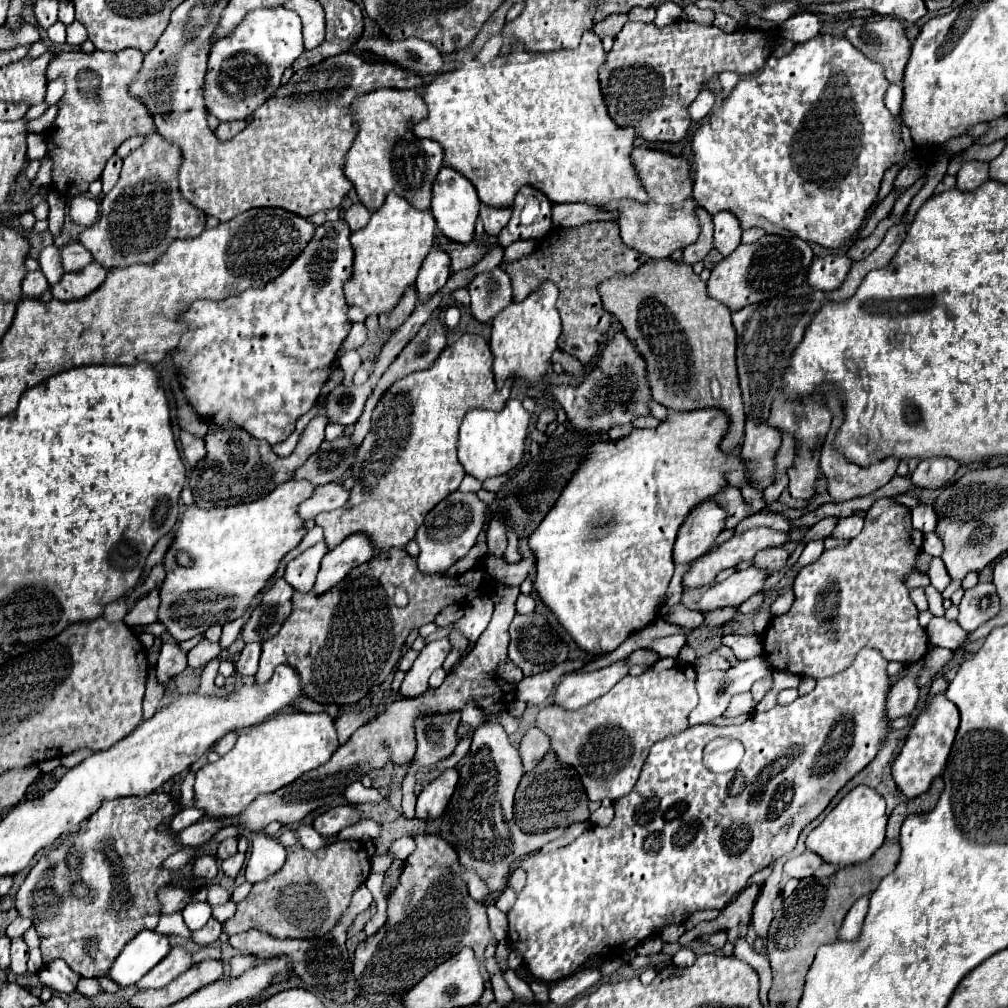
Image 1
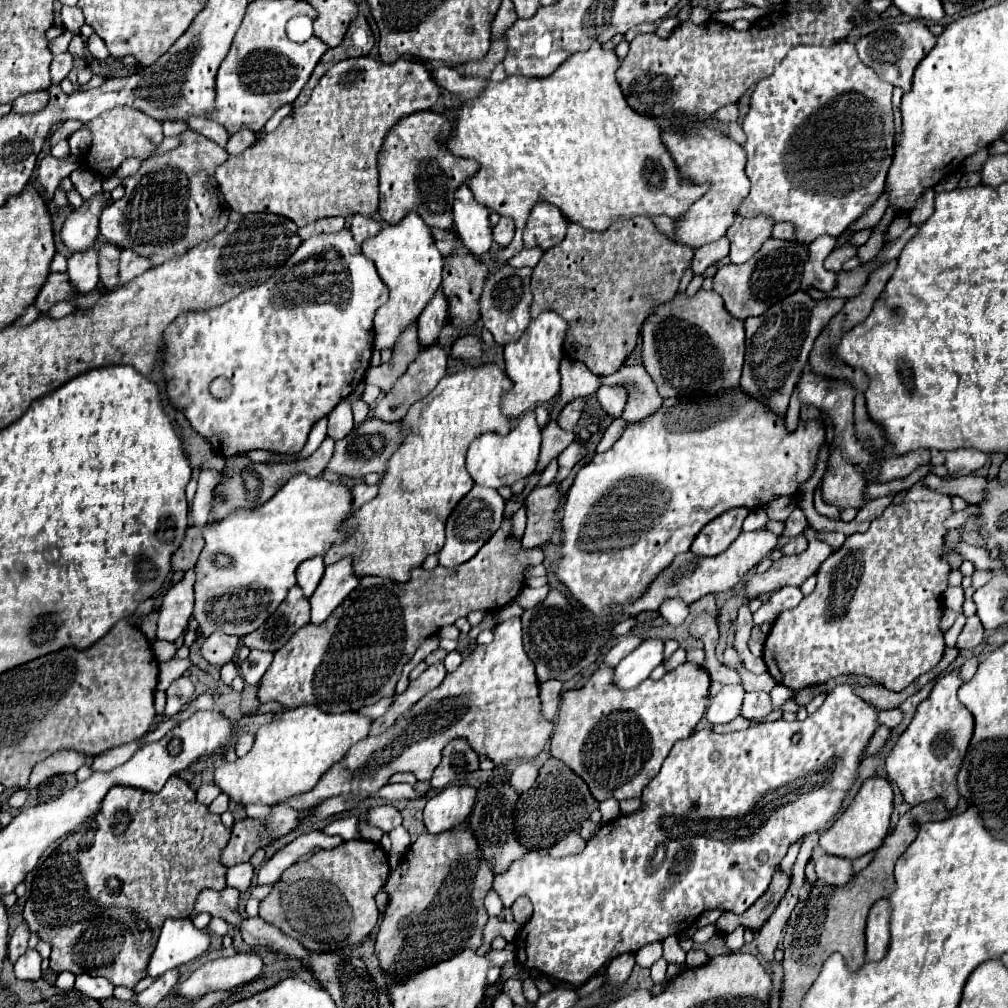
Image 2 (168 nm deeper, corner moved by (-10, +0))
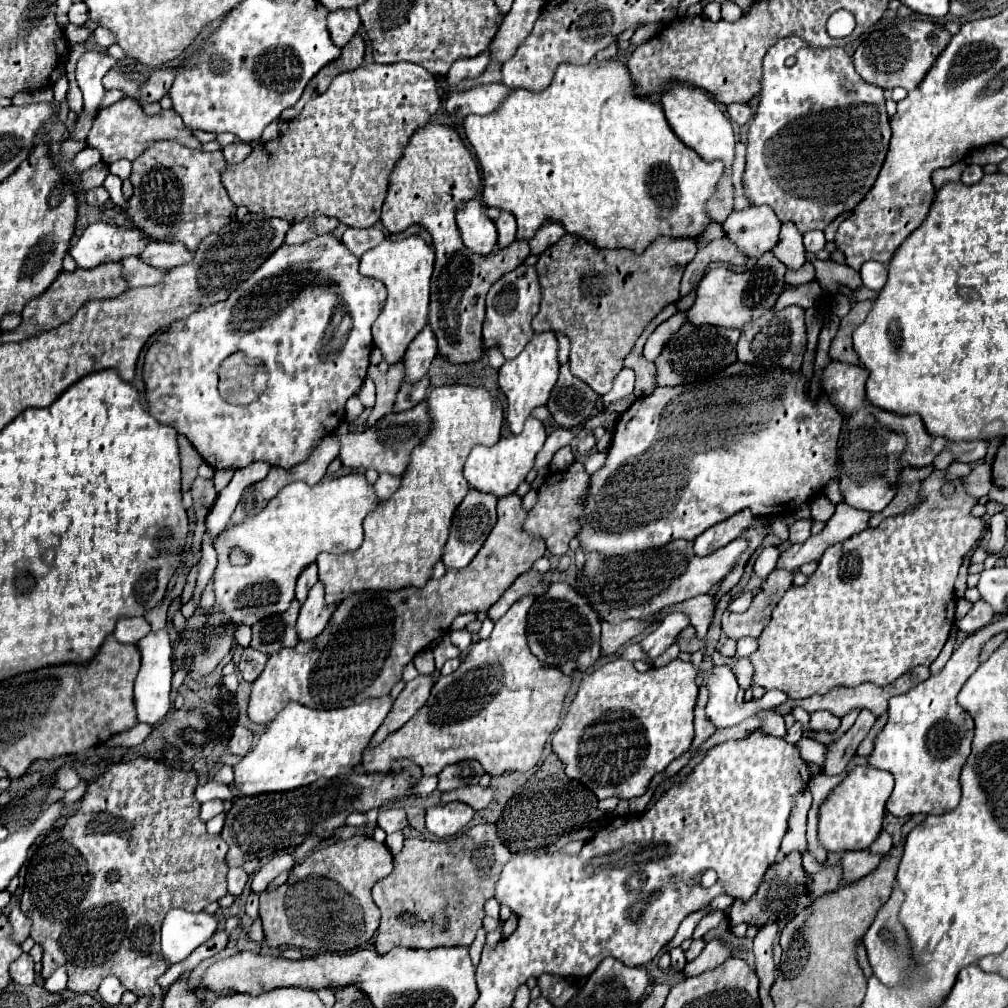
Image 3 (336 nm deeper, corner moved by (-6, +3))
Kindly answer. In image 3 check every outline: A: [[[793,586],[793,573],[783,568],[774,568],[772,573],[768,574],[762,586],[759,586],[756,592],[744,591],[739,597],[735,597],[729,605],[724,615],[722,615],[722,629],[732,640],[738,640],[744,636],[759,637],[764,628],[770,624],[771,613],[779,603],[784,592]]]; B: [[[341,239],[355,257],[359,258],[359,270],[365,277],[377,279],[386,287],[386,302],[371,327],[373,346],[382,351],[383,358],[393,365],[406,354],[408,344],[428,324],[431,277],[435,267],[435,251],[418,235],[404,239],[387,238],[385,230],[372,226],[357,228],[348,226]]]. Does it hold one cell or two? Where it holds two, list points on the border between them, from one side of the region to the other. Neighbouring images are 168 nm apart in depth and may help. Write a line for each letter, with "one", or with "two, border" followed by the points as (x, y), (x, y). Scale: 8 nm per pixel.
A: two, border (754, 593), (749, 607), (744, 612), (733, 612), (727, 609)
B: two, border (386, 238), (369, 248), (359, 258)

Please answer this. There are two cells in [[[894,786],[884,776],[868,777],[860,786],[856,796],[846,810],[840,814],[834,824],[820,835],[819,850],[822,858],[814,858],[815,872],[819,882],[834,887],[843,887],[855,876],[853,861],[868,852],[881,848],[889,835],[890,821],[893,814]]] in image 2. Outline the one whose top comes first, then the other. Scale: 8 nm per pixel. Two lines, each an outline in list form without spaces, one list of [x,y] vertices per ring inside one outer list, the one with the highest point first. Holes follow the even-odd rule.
[[[885,775],[866,778],[851,804],[840,814],[834,824],[820,835],[818,847],[820,852],[854,861],[868,852],[875,852],[881,848],[883,841],[889,835],[890,818],[893,814],[893,789],[894,786]]]
[[[820,854],[814,858],[815,872],[819,882],[834,887],[843,887],[855,876],[853,861],[841,856]]]

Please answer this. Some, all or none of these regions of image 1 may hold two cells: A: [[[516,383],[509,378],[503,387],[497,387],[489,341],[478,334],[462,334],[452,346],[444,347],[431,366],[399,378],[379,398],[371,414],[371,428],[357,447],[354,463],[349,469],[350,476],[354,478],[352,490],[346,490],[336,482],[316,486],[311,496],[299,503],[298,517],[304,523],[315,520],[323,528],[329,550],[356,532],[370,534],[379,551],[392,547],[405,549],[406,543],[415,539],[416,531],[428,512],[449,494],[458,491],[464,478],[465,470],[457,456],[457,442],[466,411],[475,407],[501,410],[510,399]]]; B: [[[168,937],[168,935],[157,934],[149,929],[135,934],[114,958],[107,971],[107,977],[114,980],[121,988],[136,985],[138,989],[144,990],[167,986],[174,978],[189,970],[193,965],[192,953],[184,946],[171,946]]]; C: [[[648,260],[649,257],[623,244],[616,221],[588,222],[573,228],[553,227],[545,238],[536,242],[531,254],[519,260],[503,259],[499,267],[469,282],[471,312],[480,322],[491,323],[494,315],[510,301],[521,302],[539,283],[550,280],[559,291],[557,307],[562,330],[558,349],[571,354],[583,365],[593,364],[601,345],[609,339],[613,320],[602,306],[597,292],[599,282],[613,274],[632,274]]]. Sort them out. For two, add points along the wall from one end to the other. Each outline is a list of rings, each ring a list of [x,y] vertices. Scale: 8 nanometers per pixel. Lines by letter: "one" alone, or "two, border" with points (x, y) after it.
A: two, border (349, 491), (346, 501), (342, 505), (335, 509), (322, 511), (315, 519)
B: two, border (171, 946), (168, 952), (134, 984)
C: two, border (498, 267), (501, 267), (507, 273), (513, 300)

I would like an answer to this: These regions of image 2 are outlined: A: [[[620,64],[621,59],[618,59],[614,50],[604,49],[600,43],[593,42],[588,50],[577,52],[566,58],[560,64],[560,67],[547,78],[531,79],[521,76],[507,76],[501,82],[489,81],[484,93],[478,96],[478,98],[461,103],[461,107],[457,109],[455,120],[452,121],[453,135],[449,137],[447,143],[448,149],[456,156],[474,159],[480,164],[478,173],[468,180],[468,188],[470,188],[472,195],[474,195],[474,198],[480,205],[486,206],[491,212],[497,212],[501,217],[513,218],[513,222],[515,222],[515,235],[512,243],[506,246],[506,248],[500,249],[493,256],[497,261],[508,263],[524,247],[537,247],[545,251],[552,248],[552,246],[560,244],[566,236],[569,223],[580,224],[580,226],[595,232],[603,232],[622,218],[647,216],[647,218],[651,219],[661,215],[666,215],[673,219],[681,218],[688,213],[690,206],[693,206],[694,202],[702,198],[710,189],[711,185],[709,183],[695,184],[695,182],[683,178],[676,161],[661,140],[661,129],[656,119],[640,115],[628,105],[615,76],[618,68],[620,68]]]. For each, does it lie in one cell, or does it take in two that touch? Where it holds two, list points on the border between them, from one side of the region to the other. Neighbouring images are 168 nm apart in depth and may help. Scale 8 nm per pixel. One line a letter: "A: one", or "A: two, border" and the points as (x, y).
A: two, border (568, 223), (555, 205), (540, 201), (529, 213), (522, 230), (524, 246)

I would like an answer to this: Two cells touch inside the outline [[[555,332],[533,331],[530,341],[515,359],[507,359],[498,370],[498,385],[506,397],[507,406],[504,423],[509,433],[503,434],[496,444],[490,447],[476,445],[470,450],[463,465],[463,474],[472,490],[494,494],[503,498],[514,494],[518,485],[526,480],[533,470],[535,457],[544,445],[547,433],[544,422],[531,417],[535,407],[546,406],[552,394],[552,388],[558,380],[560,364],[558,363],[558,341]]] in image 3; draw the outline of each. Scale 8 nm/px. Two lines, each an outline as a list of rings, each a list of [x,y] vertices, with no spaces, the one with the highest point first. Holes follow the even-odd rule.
[[[533,331],[530,341],[515,359],[507,359],[498,370],[498,385],[506,397],[507,406],[504,423],[509,433],[519,434],[523,431],[527,417],[535,407],[546,406],[552,394],[552,388],[558,380],[560,364],[558,363],[558,341],[555,332]]]
[[[527,417],[523,431],[519,434],[503,434],[496,444],[490,447],[476,445],[470,450],[463,465],[463,474],[472,490],[494,494],[496,498],[503,498],[514,494],[518,485],[526,480],[529,471],[533,470],[535,457],[544,445],[547,433],[544,422]]]

